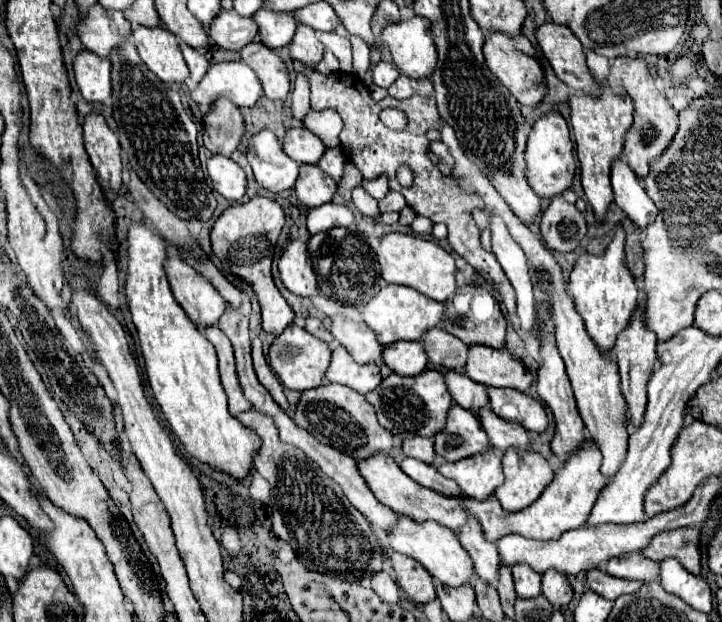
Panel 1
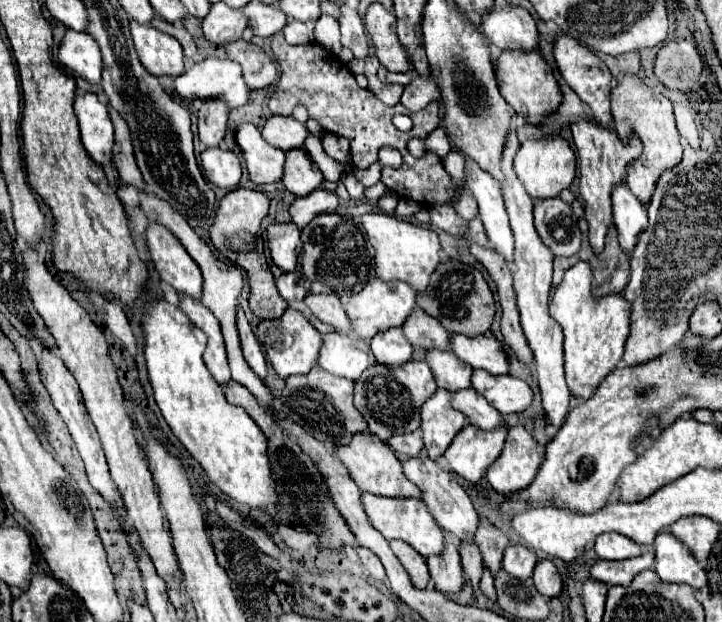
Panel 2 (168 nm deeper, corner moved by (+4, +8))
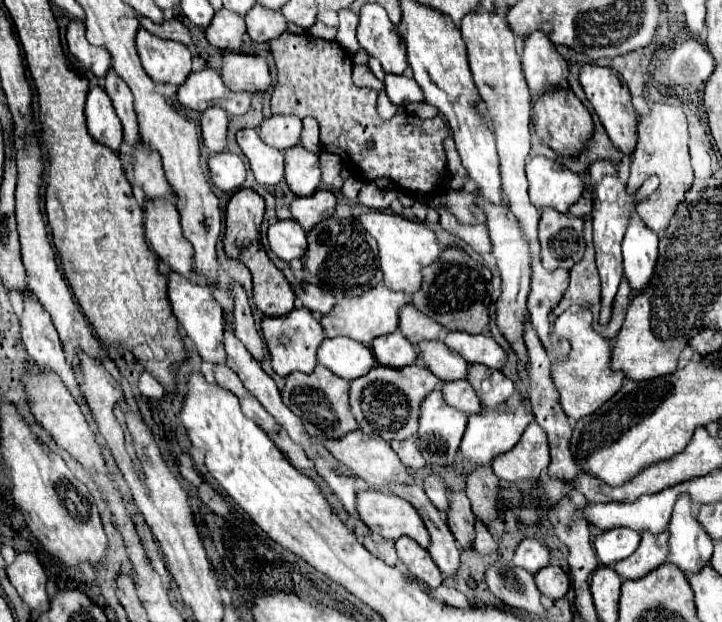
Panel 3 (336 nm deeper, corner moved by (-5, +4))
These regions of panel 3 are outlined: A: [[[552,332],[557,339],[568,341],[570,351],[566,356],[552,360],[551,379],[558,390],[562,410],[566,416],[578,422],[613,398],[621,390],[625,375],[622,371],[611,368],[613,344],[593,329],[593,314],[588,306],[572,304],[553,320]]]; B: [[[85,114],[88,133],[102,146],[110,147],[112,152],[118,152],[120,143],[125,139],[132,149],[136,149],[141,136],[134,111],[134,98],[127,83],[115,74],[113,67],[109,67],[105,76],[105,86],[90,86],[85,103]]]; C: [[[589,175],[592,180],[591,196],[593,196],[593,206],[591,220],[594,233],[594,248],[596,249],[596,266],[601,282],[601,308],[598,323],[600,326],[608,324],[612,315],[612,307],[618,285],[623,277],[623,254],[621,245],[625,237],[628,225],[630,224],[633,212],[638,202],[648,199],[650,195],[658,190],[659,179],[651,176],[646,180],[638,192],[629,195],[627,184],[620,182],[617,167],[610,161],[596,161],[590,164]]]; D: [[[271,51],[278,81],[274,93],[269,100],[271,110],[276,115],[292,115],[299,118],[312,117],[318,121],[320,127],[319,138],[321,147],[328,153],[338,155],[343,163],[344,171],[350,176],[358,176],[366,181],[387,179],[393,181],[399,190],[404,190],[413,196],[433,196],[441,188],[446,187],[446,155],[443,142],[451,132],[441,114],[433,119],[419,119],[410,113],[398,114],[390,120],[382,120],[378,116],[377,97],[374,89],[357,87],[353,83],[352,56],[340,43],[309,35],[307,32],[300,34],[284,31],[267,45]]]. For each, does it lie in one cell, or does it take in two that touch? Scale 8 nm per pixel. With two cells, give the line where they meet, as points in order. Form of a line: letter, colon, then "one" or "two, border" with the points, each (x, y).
A: one
B: two, border (104, 87), (121, 122), (123, 138)
C: one
D: one

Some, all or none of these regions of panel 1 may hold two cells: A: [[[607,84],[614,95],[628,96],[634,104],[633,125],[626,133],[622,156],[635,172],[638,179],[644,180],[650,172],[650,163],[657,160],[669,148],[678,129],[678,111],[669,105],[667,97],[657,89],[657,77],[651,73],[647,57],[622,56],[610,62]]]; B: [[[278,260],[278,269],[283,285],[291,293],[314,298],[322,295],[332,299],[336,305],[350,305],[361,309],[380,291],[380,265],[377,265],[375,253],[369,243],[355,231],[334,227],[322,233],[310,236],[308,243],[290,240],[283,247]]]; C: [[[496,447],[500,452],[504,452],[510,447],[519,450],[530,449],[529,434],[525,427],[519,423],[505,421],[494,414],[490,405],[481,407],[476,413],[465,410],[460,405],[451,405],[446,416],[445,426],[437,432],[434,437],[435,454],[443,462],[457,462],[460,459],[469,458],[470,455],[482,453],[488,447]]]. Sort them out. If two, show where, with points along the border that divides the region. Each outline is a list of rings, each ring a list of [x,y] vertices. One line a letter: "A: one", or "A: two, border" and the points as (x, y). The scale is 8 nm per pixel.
A: one
B: two, border (306, 243), (309, 258), (313, 264), (318, 282), (317, 289), (321, 294)
C: two, border (475, 413), (487, 436), (489, 445)

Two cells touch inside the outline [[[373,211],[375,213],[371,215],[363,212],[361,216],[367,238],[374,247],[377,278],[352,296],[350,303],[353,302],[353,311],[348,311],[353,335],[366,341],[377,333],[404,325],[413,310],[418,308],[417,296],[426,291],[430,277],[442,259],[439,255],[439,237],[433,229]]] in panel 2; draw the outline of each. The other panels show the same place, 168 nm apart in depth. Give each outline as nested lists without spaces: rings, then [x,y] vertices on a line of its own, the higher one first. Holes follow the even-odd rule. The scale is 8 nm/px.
[[[373,210],[375,213],[361,213],[363,228],[375,251],[376,275],[383,281],[400,280],[409,283],[418,292],[426,291],[430,277],[441,263],[441,245],[439,237],[428,226],[413,225],[413,223],[395,218],[394,216]]]
[[[372,279],[370,283],[366,283],[362,291],[357,292],[350,299],[350,303],[353,302],[353,311],[349,309],[348,313],[353,335],[369,341],[377,333],[388,331],[391,328],[400,328],[413,310],[418,308],[416,305],[418,295],[420,292],[410,287],[409,283],[400,280]]]

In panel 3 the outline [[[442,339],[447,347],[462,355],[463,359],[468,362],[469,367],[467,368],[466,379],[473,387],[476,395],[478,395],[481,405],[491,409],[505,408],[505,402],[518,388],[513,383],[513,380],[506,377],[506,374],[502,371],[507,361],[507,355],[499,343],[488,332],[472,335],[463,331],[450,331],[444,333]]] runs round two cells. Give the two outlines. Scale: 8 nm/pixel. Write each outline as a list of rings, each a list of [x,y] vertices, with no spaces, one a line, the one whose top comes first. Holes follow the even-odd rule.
[[[450,331],[442,337],[444,344],[463,359],[471,363],[481,363],[490,369],[502,370],[507,361],[506,352],[488,332],[478,335],[463,331]]]
[[[481,363],[469,364],[466,379],[478,395],[481,405],[491,409],[505,408],[505,402],[518,389],[502,370],[490,369]]]

